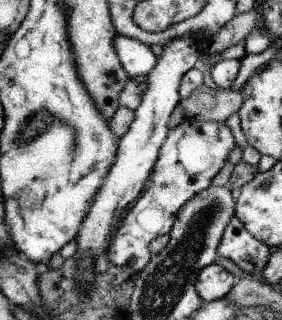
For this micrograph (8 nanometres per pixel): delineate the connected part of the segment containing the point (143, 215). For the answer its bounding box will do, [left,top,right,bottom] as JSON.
[107,118,234,272]

